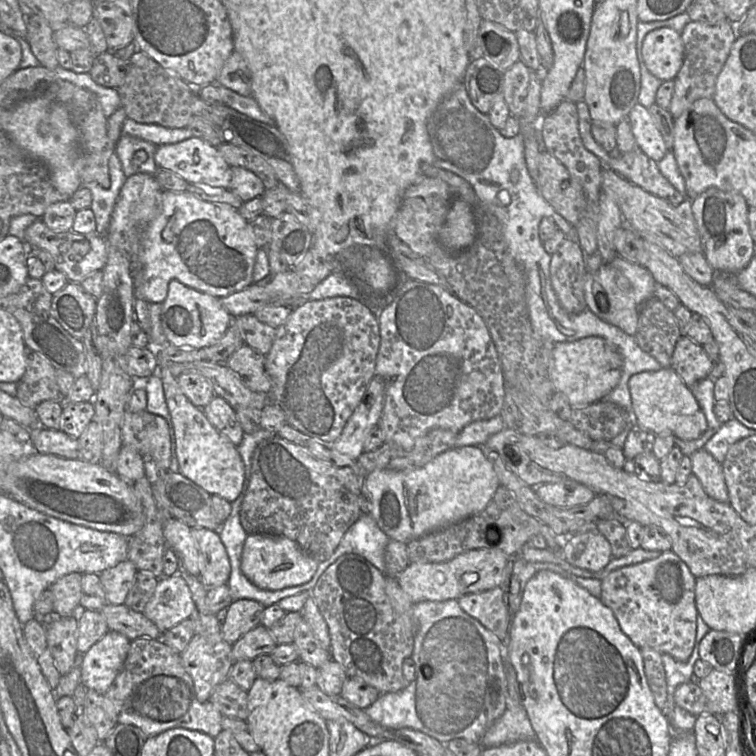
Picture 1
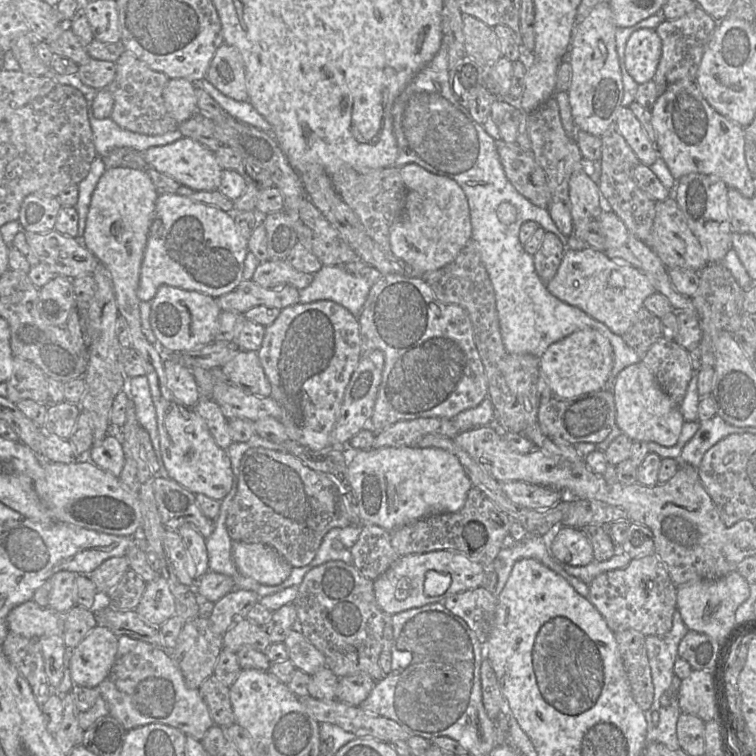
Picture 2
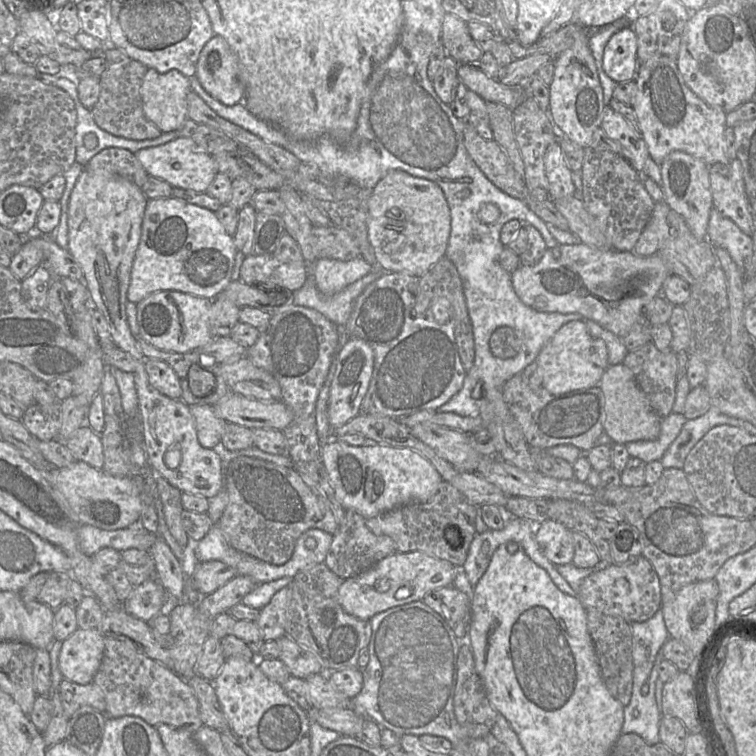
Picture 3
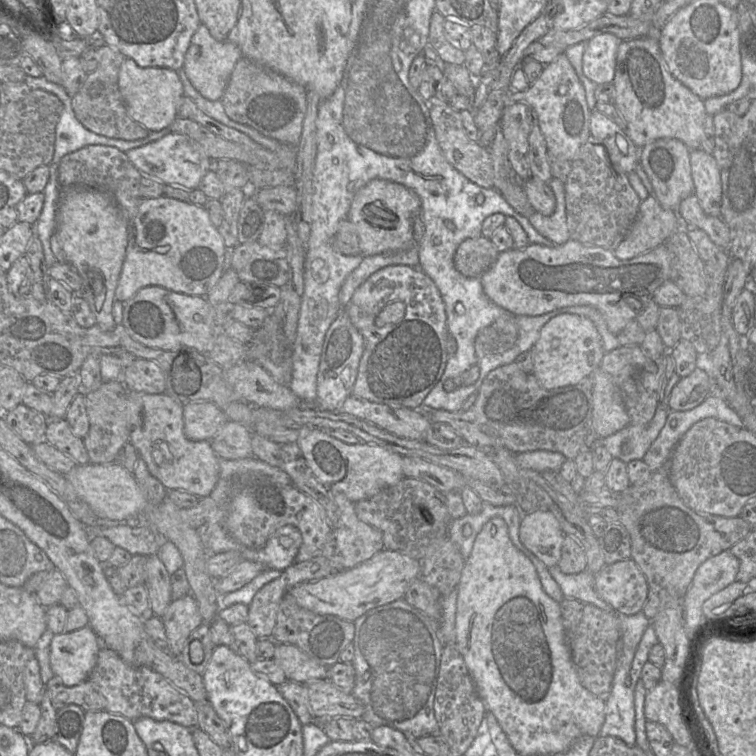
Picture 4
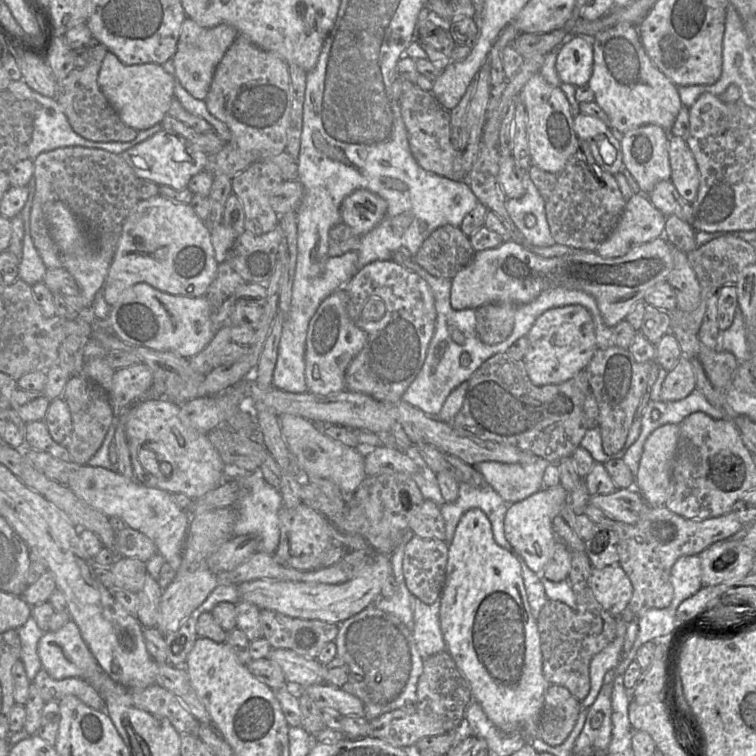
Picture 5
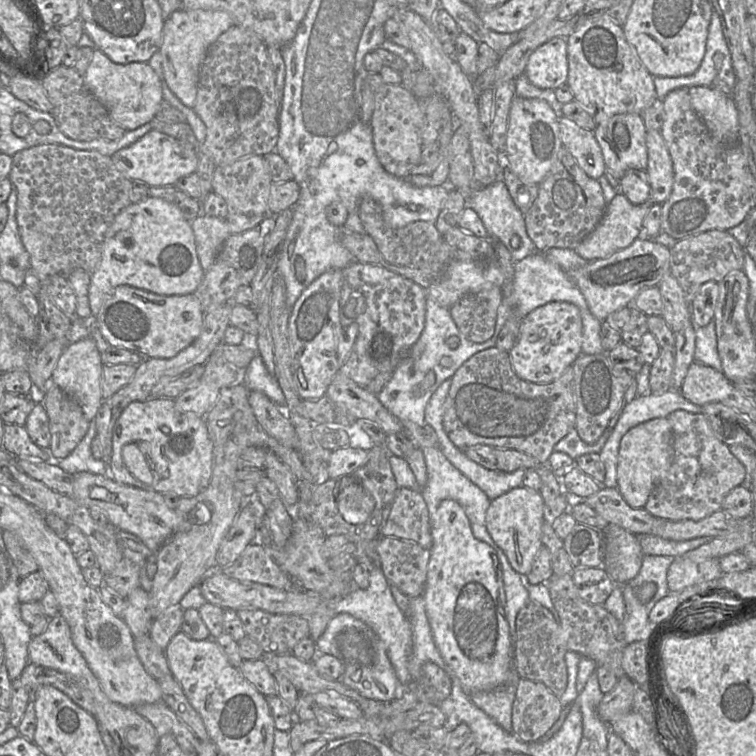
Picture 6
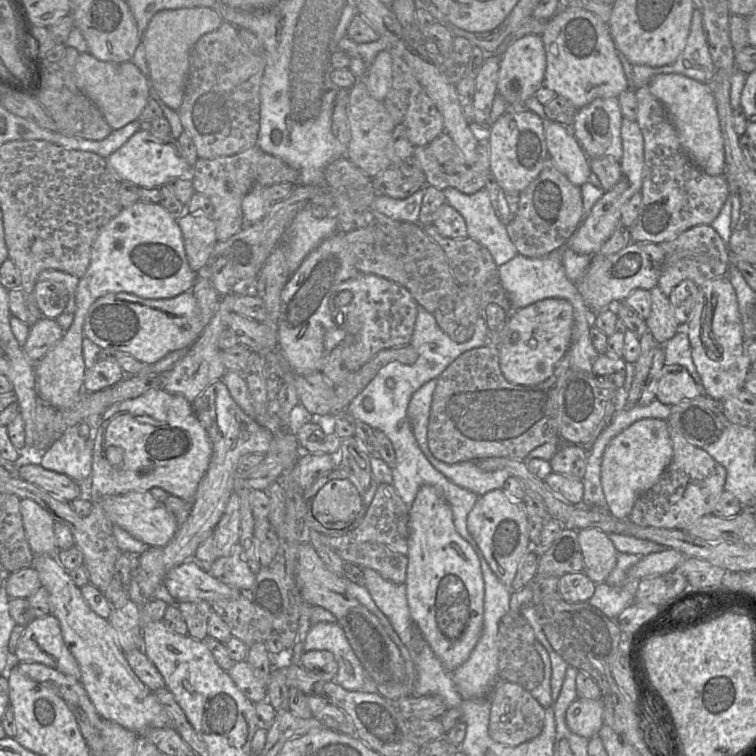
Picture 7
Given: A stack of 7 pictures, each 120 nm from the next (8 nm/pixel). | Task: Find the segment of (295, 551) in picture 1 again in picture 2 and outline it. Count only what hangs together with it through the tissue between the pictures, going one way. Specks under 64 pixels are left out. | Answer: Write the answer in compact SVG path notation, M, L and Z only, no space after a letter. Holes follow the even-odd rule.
M233 541L232 557L242 575L268 586L283 583L293 569L275 549L264 544Z

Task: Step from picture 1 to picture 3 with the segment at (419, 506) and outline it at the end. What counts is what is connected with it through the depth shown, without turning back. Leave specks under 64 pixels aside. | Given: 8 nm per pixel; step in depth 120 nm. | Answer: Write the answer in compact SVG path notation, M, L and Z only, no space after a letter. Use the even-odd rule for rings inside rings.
M333 438L324 441L319 458L342 506L361 513L365 518L405 504L425 502L437 493L443 482L447 482L428 459L409 448L383 444L351 446Z

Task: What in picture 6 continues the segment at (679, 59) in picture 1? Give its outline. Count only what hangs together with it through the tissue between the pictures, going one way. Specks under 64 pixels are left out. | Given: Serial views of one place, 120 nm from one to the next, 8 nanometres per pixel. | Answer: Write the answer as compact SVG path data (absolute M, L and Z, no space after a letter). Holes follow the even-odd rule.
M553 38L539 46L530 55L522 76L541 89L556 89L566 85L567 40Z

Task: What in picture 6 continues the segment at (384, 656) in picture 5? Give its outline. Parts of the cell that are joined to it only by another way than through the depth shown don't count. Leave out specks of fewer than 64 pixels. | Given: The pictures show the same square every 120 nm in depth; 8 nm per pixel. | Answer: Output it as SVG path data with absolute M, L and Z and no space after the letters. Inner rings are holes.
M336 614L328 623L323 634L315 641L318 654L326 654L340 659L344 663L344 669L347 664L359 665L362 673L366 674L366 678L372 682L376 682L380 689L385 692L384 684L378 680L377 673L379 671L379 657L377 656L377 642L380 642L375 632L363 621L347 614Z

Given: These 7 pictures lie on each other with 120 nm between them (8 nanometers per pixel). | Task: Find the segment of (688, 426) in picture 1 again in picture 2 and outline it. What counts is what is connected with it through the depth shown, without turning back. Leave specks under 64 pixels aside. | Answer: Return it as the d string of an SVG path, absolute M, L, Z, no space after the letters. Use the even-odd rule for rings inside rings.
M642 362L625 367L616 377L612 391L616 406L616 426L634 442L655 442L674 446L685 419L679 405L665 393L654 374Z

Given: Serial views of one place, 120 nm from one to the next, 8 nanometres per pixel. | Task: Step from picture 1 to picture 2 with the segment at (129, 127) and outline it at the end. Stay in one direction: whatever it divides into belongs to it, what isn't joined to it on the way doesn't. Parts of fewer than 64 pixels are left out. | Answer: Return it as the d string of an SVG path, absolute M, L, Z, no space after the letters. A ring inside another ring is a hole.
M90 114L90 126L98 157L103 159L115 148L130 148L142 153L153 146L173 143L183 137L179 129L163 135L145 135L122 129L112 119L98 119Z

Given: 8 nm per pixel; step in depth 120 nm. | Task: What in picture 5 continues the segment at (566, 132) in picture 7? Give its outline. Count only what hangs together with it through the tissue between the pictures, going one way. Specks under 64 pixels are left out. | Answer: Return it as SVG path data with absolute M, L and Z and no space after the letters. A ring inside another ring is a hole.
M578 113L575 131L588 161L611 174L626 171L623 165L621 134L601 119Z

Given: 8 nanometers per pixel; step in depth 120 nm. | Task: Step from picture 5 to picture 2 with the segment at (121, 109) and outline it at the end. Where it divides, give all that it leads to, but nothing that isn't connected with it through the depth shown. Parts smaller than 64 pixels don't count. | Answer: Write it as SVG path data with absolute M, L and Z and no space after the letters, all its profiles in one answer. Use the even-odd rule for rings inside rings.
M184 78L169 79L163 90L163 99L169 115L179 124L197 112L194 83Z

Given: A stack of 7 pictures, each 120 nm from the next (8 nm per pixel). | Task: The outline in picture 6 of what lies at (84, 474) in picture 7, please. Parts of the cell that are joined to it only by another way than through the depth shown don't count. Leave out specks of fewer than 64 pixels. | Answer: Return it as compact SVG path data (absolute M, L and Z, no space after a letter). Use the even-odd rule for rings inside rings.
M91 421L86 435L79 442L77 447L67 457L63 459L54 459L56 465L71 474L77 472L91 472L109 477L109 464L94 457L92 453L91 444L95 435L95 424Z

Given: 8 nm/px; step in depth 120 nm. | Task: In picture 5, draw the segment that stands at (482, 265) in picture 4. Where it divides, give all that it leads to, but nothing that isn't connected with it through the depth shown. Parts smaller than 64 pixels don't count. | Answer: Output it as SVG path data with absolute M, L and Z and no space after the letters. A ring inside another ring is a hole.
M441 226L425 239L413 259L430 275L436 278L452 279L472 261L476 252L496 248L503 242L503 238L498 233L485 227L481 227L468 236L458 227Z

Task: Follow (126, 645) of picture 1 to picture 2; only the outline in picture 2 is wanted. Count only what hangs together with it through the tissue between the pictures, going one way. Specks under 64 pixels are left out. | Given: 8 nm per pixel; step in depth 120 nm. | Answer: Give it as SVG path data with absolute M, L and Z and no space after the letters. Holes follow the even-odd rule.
M97 625L73 648L70 676L75 685L97 686L107 677L115 661L118 636Z

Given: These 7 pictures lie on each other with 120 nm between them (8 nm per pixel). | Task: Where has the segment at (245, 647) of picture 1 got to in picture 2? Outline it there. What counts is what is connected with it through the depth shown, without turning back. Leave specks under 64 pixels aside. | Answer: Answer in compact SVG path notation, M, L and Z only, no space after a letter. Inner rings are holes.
M246 618L238 619L222 639L223 648L234 654L242 647L251 647L264 653L271 644L264 629Z

